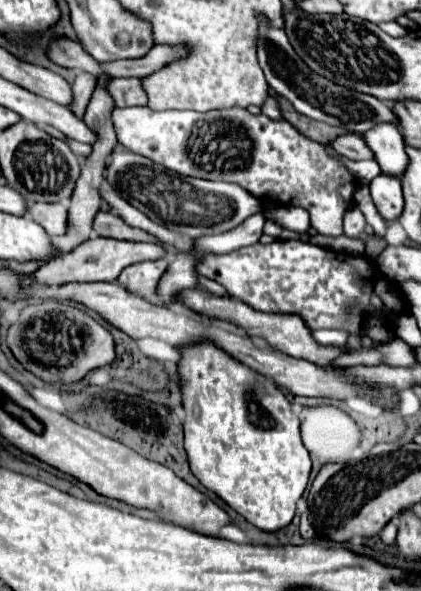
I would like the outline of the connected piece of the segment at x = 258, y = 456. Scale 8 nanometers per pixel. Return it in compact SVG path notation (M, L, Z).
M211 341L181 347L177 369L185 411L185 451L195 477L255 527L277 531L289 525L311 473L311 459L299 437L299 417L293 415L289 399L265 375L239 363Z

